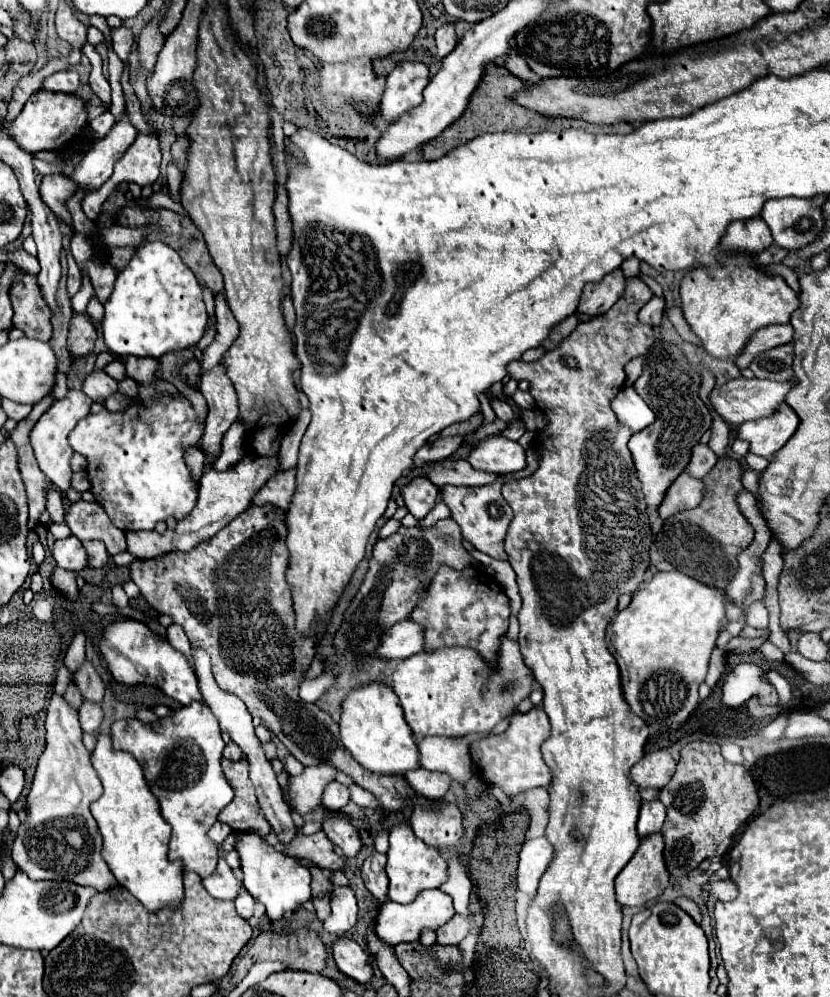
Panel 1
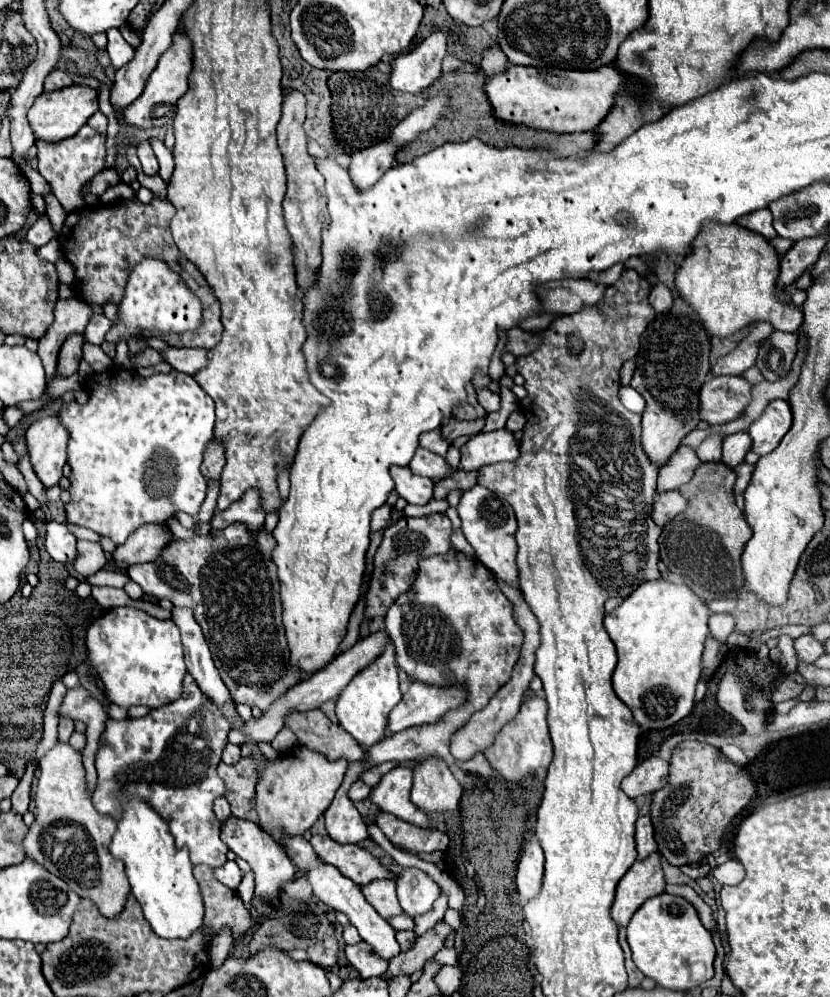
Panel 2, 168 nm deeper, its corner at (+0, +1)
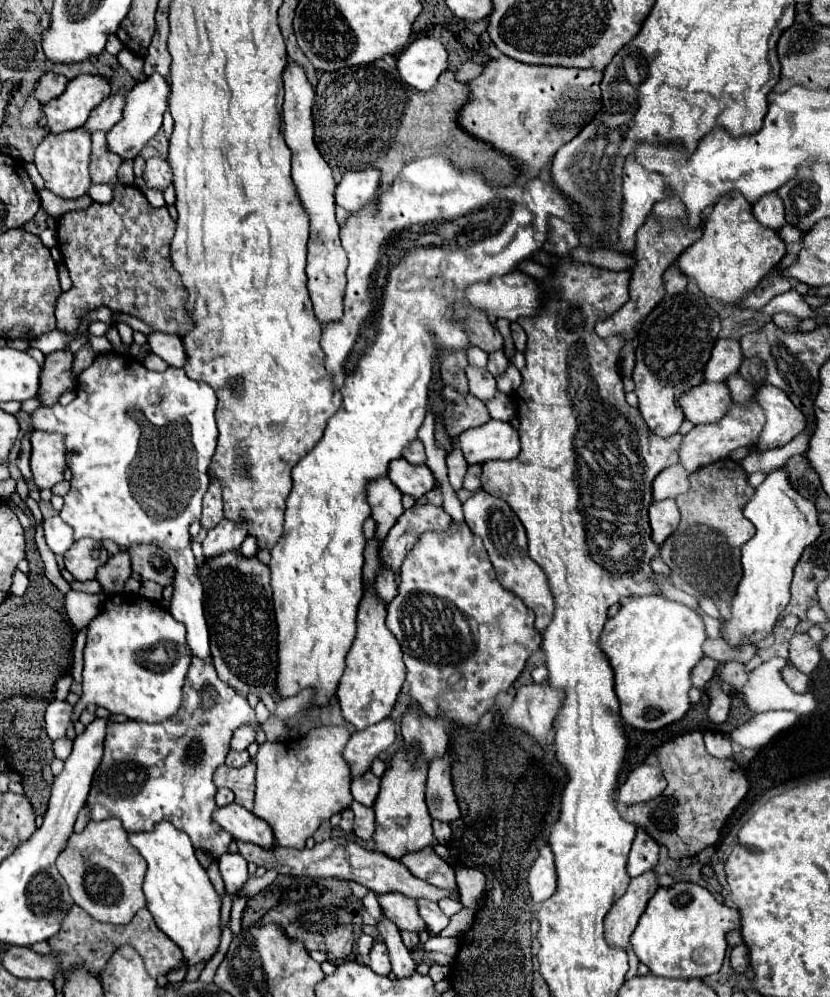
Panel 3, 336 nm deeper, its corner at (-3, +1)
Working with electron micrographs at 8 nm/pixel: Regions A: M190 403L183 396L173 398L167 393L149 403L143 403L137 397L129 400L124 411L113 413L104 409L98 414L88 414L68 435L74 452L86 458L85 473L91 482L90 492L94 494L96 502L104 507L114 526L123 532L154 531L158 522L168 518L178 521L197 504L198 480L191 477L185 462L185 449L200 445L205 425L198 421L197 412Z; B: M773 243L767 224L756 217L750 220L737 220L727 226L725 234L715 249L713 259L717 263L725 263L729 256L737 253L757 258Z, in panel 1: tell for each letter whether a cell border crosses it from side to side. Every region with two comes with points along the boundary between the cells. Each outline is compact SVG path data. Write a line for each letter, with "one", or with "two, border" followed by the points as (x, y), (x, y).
A: one
B: one

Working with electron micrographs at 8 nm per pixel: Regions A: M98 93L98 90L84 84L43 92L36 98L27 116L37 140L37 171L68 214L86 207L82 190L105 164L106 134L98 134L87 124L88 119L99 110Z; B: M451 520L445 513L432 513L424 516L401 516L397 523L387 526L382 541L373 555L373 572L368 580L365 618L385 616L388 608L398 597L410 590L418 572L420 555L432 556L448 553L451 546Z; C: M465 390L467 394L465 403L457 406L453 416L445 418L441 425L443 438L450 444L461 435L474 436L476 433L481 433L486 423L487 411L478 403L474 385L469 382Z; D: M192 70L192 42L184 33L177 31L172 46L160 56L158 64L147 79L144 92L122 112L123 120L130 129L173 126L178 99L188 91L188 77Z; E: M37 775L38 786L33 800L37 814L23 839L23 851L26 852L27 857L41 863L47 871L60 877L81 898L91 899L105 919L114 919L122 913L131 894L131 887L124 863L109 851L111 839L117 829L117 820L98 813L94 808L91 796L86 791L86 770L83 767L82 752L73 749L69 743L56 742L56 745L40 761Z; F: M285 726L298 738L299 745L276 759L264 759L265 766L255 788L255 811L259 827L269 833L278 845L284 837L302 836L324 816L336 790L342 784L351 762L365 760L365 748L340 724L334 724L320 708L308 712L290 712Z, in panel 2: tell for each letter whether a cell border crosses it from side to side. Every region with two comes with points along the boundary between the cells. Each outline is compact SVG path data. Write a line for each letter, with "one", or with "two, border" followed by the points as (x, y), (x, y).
A: two, border (86, 124), (76, 133), (60, 141), (37, 140)
B: one
C: two, border (453, 416), (455, 415), (459, 419), (484, 418)
D: one
E: one
F: two, border (299, 744), (301, 743), (311, 750), (323, 754), (329, 760), (343, 757), (349, 762)

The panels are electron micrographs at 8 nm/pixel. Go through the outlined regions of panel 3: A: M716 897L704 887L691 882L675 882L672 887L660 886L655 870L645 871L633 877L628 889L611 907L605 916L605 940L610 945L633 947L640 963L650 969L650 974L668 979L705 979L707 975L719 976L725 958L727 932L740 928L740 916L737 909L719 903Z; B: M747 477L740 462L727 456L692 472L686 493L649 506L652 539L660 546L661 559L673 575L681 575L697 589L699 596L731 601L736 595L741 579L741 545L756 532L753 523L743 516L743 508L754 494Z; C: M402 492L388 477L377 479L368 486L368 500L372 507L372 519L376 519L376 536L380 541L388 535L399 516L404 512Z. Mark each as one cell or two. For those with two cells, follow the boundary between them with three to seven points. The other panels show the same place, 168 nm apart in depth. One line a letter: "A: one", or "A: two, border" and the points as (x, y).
A: two, border (660, 886), (646, 903), (629, 937), (630, 943)
B: two, border (676, 499), (679, 521), (676, 527), (663, 540), (661, 546)
C: one

